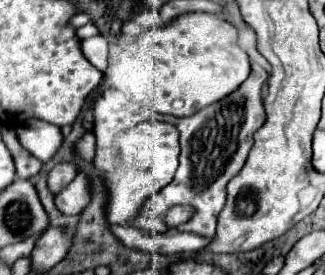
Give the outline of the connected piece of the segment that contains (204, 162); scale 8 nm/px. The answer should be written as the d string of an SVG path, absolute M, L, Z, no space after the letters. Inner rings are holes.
M253 63L249 79L235 93L227 95L215 105L183 119L175 119L171 115L159 115L161 121L175 125L177 131L181 133L179 169L175 173L175 179L165 189L161 189L159 193L151 195L145 201L145 205L129 225L145 229L149 233L165 233L163 217L167 209L177 203L179 205L183 203L195 207L195 217L179 225L179 231L199 233L201 237L213 237L217 217L225 205L225 195L227 195L225 185L245 165L249 149L253 147L253 133L265 123L265 109L261 103L261 89L265 79L267 71L261 69L257 63Z

